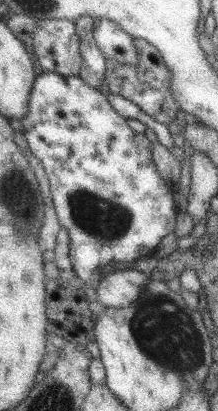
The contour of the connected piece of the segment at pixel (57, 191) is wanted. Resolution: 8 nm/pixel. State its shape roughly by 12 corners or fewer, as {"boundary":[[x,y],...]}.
{"boundary":[[37,70],[21,132],[76,277],[154,253],[177,190],[77,76]]}

